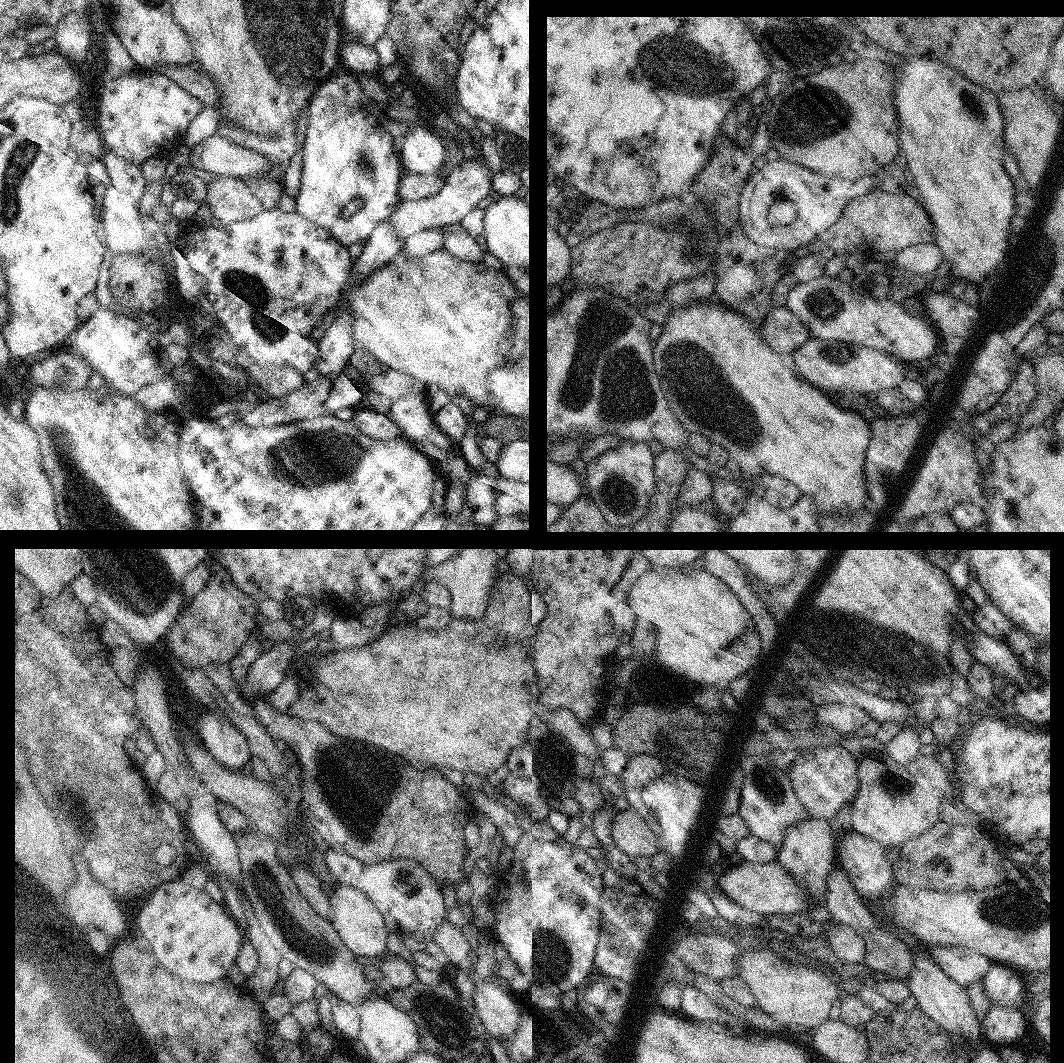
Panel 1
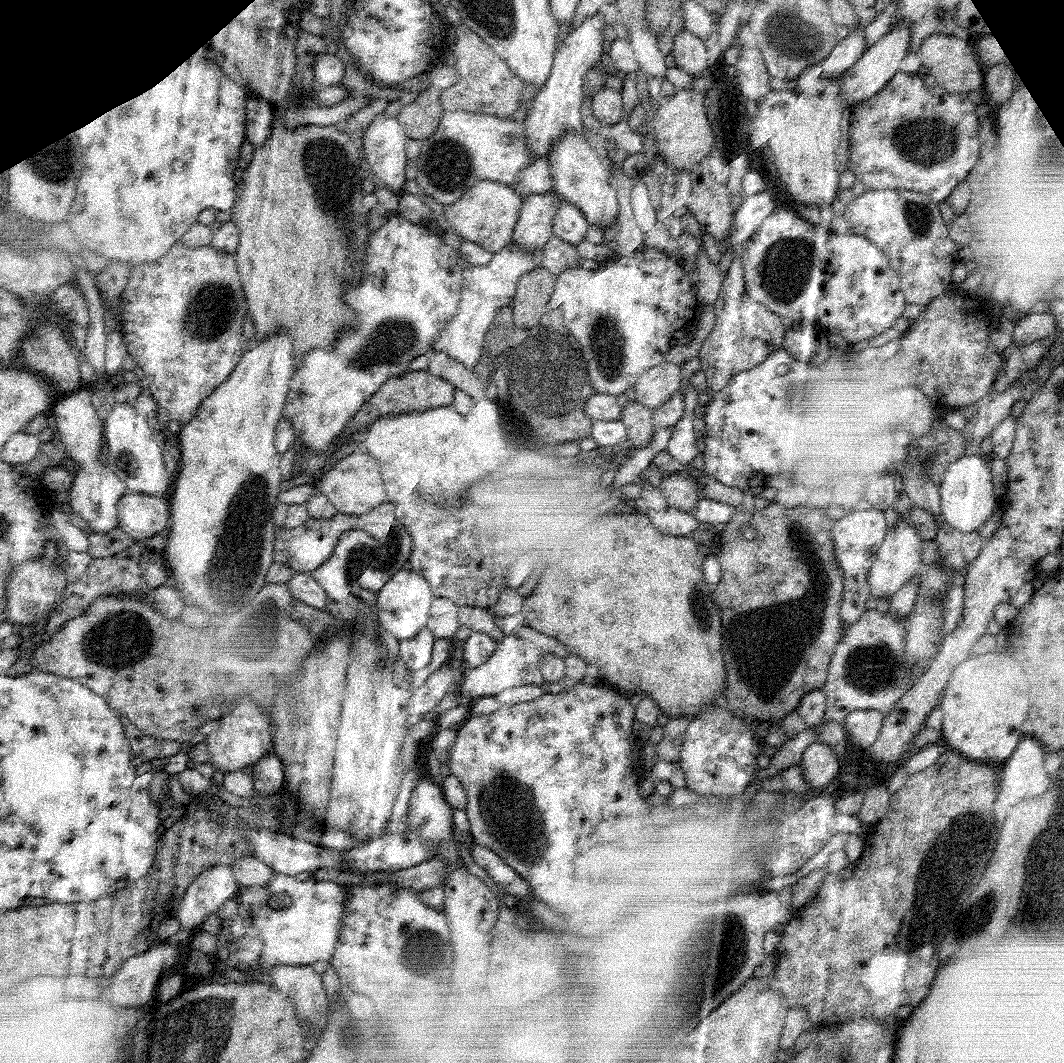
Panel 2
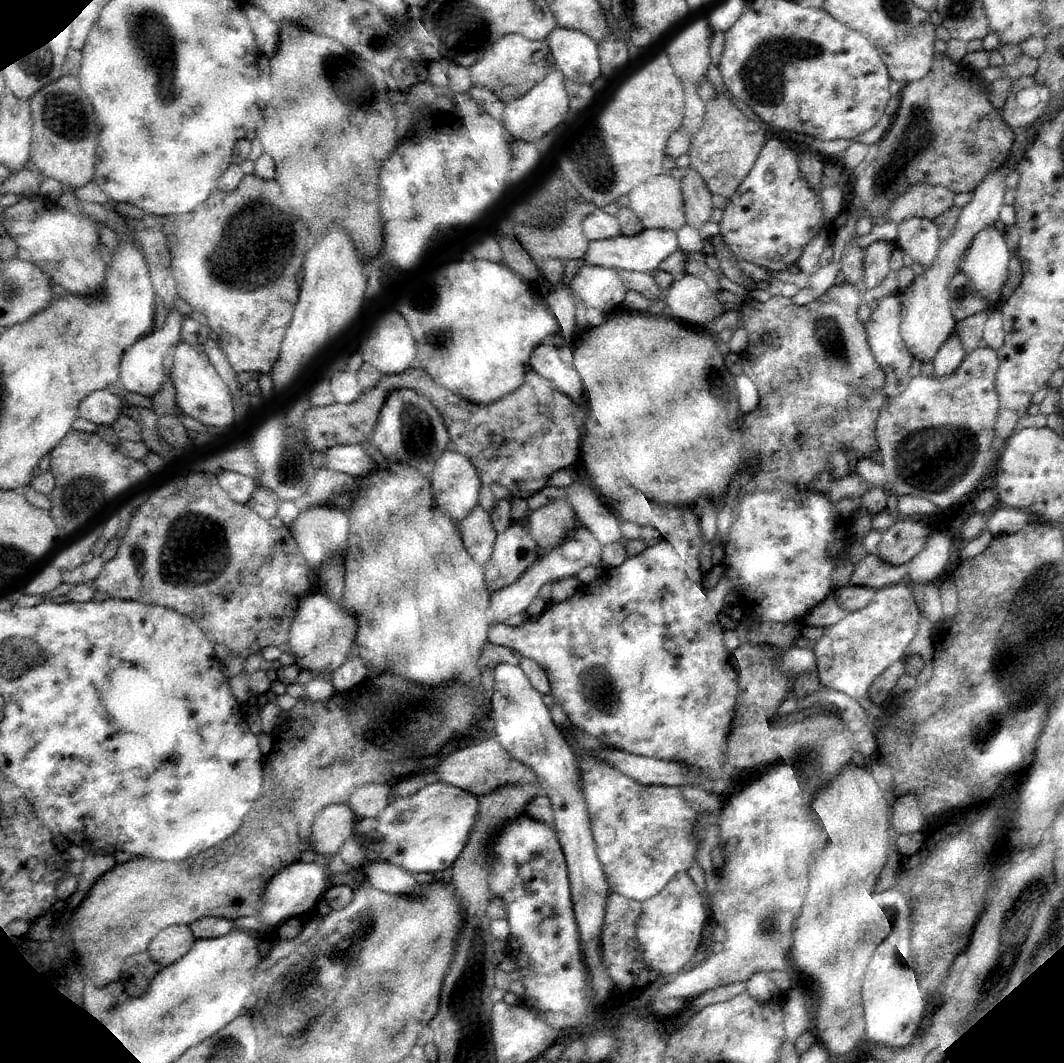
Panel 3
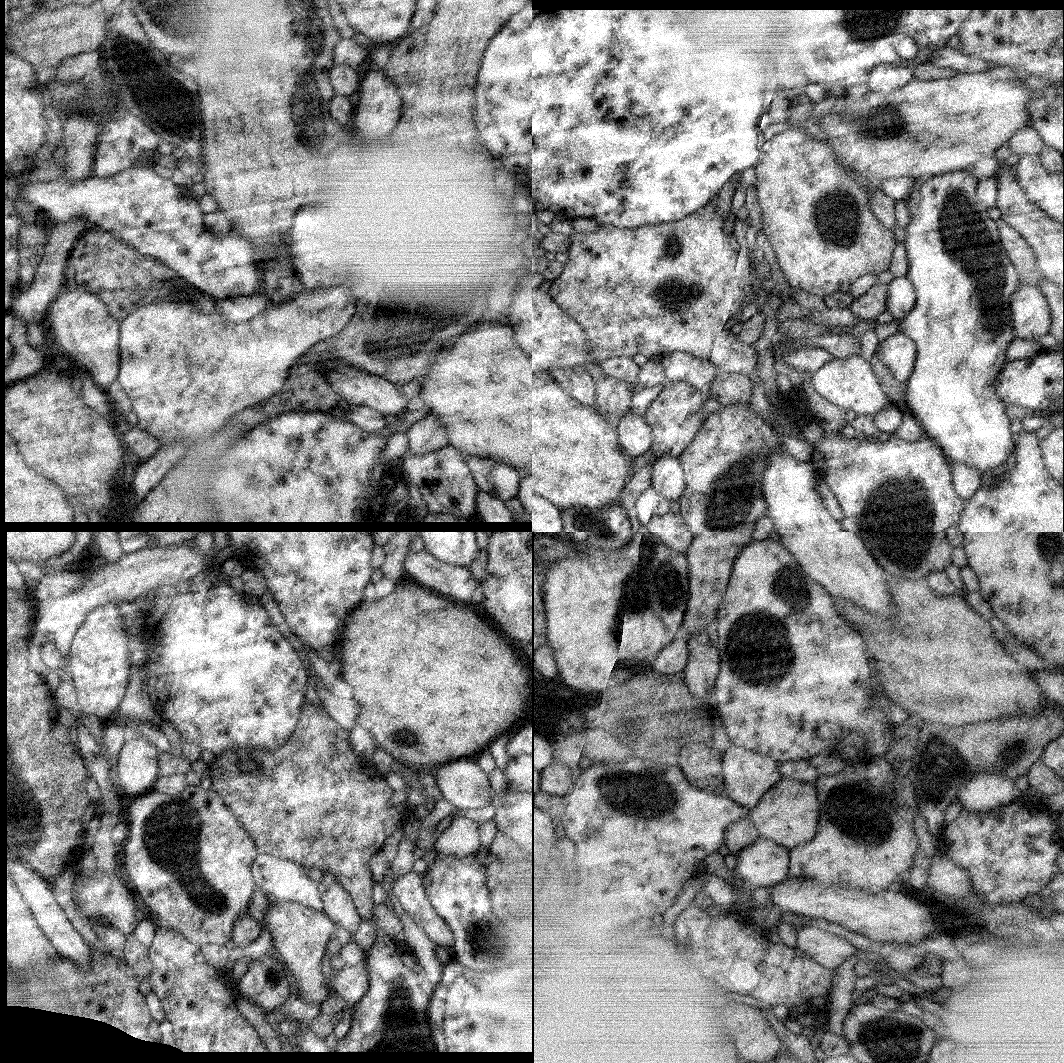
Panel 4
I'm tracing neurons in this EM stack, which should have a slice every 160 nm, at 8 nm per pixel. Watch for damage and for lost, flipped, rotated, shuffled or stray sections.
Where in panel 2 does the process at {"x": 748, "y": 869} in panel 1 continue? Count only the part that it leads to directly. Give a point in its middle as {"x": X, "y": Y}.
{"x": 581, "y": 179}

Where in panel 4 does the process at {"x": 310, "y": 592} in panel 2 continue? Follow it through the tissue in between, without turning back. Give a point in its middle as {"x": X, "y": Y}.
{"x": 634, "y": 436}

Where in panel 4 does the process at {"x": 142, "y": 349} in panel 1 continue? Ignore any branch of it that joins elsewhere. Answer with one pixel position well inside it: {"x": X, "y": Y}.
{"x": 81, "y": 322}

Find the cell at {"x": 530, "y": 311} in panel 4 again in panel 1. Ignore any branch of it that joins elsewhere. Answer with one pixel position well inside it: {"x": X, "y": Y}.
{"x": 516, "y": 234}

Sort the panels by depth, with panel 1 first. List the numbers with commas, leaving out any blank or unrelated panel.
1, 2, 3, 4

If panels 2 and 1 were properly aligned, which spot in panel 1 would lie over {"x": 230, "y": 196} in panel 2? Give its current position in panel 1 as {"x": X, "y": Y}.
{"x": 955, "y": 569}

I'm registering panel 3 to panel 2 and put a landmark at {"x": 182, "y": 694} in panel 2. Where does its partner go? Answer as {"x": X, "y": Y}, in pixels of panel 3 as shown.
{"x": 265, "y": 596}

